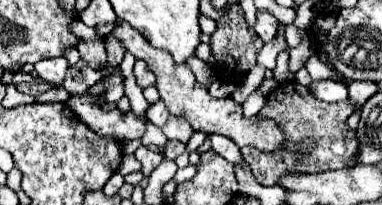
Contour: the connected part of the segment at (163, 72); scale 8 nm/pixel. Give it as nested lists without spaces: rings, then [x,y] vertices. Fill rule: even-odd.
[[[117,23],[113,33],[111,33],[117,41],[123,43],[123,47],[133,53],[135,59],[143,59],[149,69],[155,73],[155,87],[159,91],[159,97],[161,101],[167,105],[169,113],[171,115],[177,115],[177,117],[185,117],[191,127],[195,131],[203,131],[203,133],[219,133],[219,135],[227,135],[231,137],[239,147],[245,147],[245,145],[253,145],[261,151],[275,151],[279,147],[283,147],[283,135],[281,135],[281,129],[271,121],[271,119],[263,119],[259,121],[257,117],[251,117],[251,119],[245,119],[241,115],[241,105],[237,105],[231,97],[227,99],[213,99],[209,93],[207,93],[207,87],[199,85],[191,73],[191,69],[185,65],[185,67],[173,67],[173,59],[169,59],[169,55],[165,55],[165,51],[157,51],[155,47],[149,47],[149,41],[147,39],[141,39],[141,33],[133,27],[129,27],[129,23]]]

